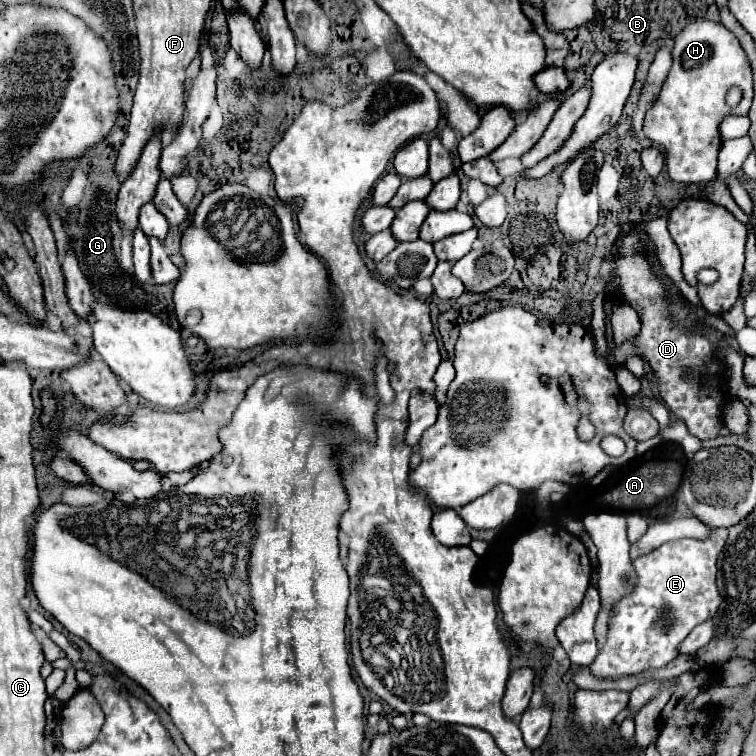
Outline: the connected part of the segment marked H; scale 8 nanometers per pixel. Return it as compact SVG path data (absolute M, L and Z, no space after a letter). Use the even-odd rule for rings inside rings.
M696 20L674 38L672 68L656 102L646 112L644 134L654 148L664 152L666 172L674 182L710 182L716 178L716 158L720 150L718 124L728 114L748 114L750 104L752 70L738 38L722 24ZM730 86L740 86L744 92L736 108L724 102Z

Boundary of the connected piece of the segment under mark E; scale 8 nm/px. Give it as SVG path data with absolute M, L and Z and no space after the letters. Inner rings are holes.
M710 536L708 540L680 538L636 558L634 588L614 602L608 622L608 634L596 660L588 666L596 678L622 678L644 670L662 668L678 656L680 642L698 624L710 620L722 598L716 588L716 560L724 548L724 540Z

